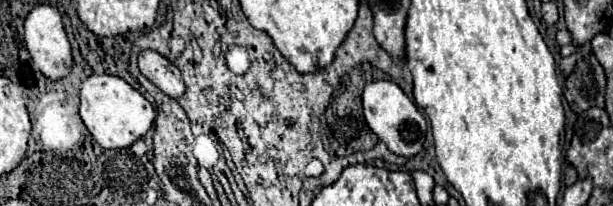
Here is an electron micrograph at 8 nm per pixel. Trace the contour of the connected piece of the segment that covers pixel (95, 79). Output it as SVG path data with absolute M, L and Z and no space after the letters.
M94 74L94 76L88 76L82 84L80 116L88 132L92 134L92 138L102 148L114 150L114 148L126 148L138 138L142 138L150 130L156 114L150 102L140 92L136 92L126 80L110 74L100 74L100 76Z

